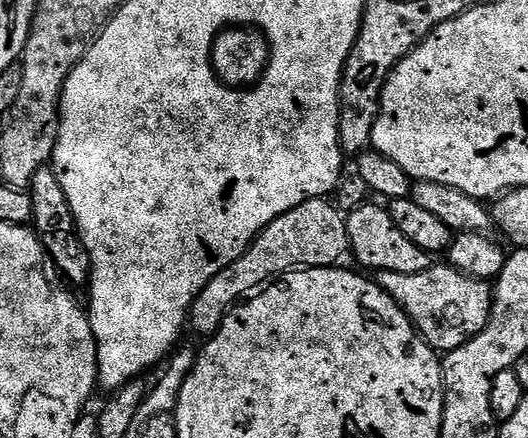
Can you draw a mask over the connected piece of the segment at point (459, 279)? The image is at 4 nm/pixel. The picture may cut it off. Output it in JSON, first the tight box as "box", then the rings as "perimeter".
{"box":[377,264,492,352],"perimeter":[[[433,264],[425,272],[416,274],[380,270],[377,281],[380,288],[389,292],[389,296],[393,296],[396,304],[406,312],[419,335],[440,352],[461,348],[461,344],[480,334],[491,318],[492,283],[463,274],[450,264]]]}

